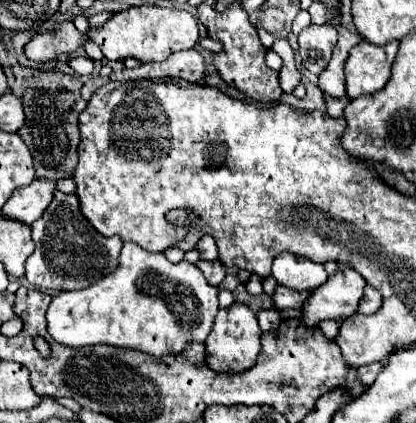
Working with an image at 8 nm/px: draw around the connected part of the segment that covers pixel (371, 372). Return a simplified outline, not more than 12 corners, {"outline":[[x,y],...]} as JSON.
{"outline":[[367,364],[357,370],[359,382],[365,388],[377,378],[383,364]]}

